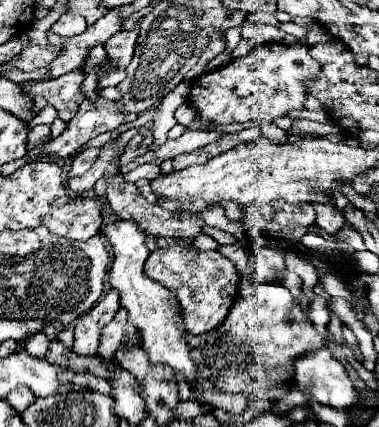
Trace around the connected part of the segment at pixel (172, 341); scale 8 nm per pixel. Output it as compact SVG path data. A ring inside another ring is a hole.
M120 220L116 224L108 224L102 228L106 234L108 242L114 248L114 264L110 272L110 284L120 292L120 304L122 308L128 310L130 322L142 330L142 348L146 350L150 362L154 364L168 364L174 370L182 372L186 380L196 378L196 364L190 358L190 348L186 346L182 332L184 332L184 320L178 314L178 302L176 296L166 290L160 284L154 284L146 274L144 274L144 262L150 256L146 244L144 244L144 234L138 230L138 224L134 220Z

